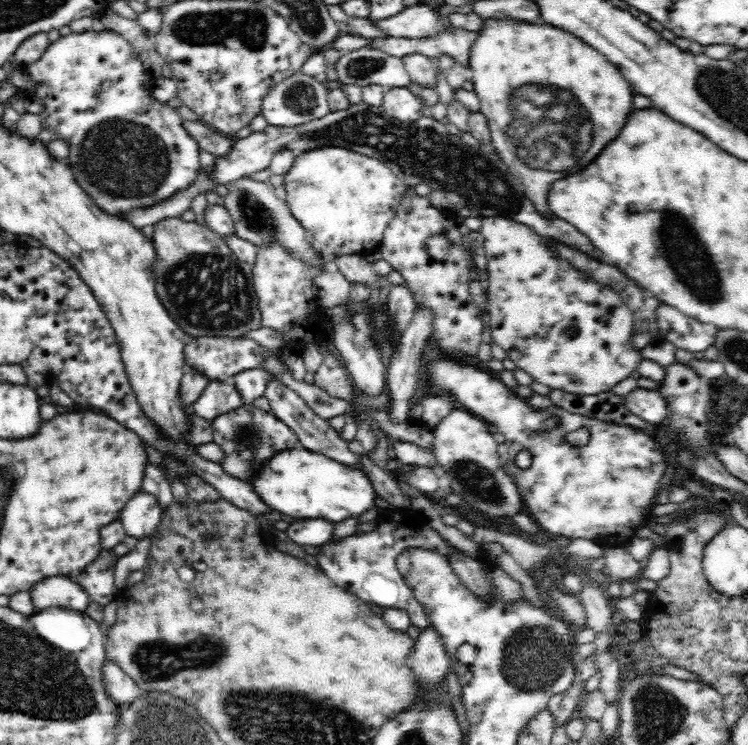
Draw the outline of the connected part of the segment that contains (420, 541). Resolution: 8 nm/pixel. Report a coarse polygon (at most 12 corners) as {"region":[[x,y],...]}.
{"region":[[386,516],[372,532],[322,544],[316,564],[368,604],[430,618],[396,558],[456,552],[430,526]]}

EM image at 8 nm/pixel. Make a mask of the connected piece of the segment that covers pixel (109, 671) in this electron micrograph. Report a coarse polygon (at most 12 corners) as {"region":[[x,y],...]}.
{"region":[[108,660],[104,686],[112,700],[130,704],[142,696],[132,676]]}

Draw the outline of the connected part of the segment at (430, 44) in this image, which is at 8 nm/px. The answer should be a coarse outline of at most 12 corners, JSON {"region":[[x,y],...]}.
{"region":[[448,28],[434,38],[378,38],[366,48],[394,58],[448,54],[468,68],[478,32]]}

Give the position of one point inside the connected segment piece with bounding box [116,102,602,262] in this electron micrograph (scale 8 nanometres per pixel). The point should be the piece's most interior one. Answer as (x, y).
(425, 152)

